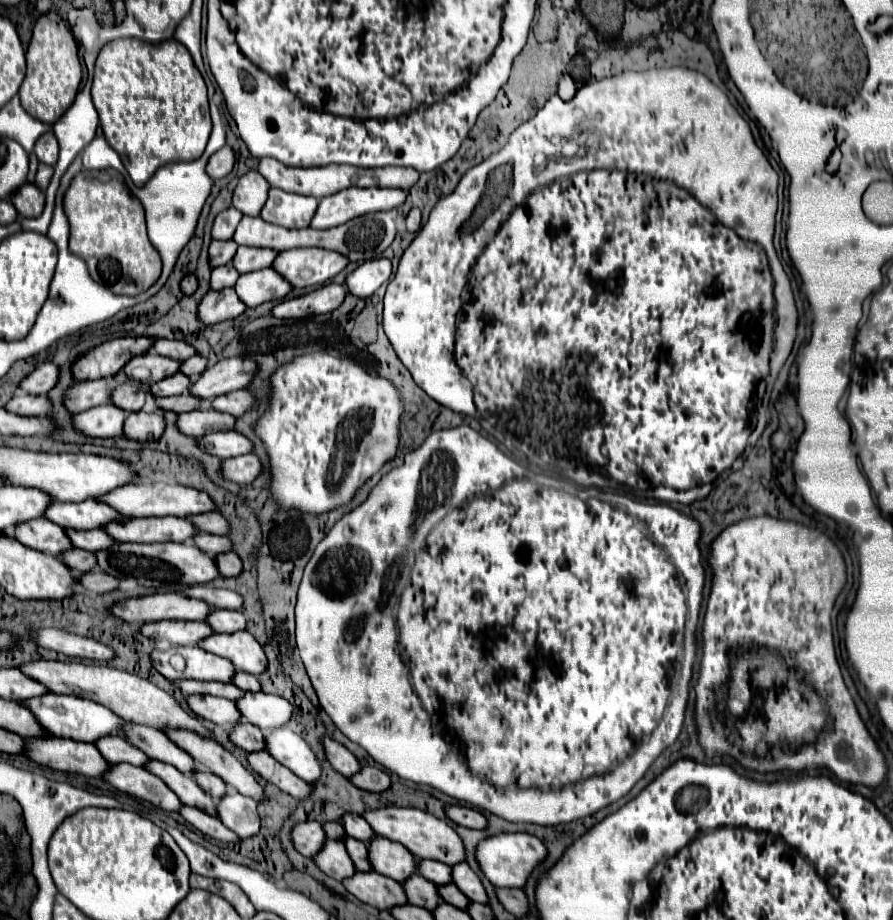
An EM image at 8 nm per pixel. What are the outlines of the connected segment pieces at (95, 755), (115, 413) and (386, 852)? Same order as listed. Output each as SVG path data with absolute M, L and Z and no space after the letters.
M25 737L27 759L67 773L81 773L87 777L101 777L109 763L101 757L93 743L73 741L69 737Z
M99 405L87 411L81 411L71 417L71 425L75 431L93 437L93 439L105 439L105 437L121 437L121 427L125 421L125 411L115 405Z
M373 837L373 841L369 841L367 845L367 853L373 871L399 883L417 871L415 857L401 843L395 843L391 839Z

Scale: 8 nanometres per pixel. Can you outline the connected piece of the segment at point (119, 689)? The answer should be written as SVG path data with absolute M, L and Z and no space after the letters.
M31 661L31 663L23 663L19 665L19 669L27 675L33 677L35 681L41 681L51 693L67 693L67 695L77 695L81 699L89 699L95 701L107 709L111 709L113 713L117 713L117 717L125 717L125 721L133 721L133 723L143 723L155 729L163 729L163 727L171 727L171 729L191 729L195 733L201 733L203 737L213 737L199 719L191 717L187 711L181 709L181 705L167 695L163 689L159 689L157 685L127 673L127 671L119 671L115 667L107 667L107 665L85 665L85 663L63 663L63 661Z

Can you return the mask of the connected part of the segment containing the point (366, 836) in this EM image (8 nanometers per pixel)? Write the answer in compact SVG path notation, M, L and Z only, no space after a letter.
M345 813L345 817L341 817L341 825L345 827L345 833L353 839L359 839L363 843L367 843L373 837L371 827L367 825L367 821L361 815L355 813Z

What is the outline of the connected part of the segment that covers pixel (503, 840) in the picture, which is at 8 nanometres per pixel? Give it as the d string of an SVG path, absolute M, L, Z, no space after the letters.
M499 833L483 839L475 849L479 869L495 887L523 887L531 869L539 861L543 861L545 855L547 855L545 845L535 835L529 833Z

